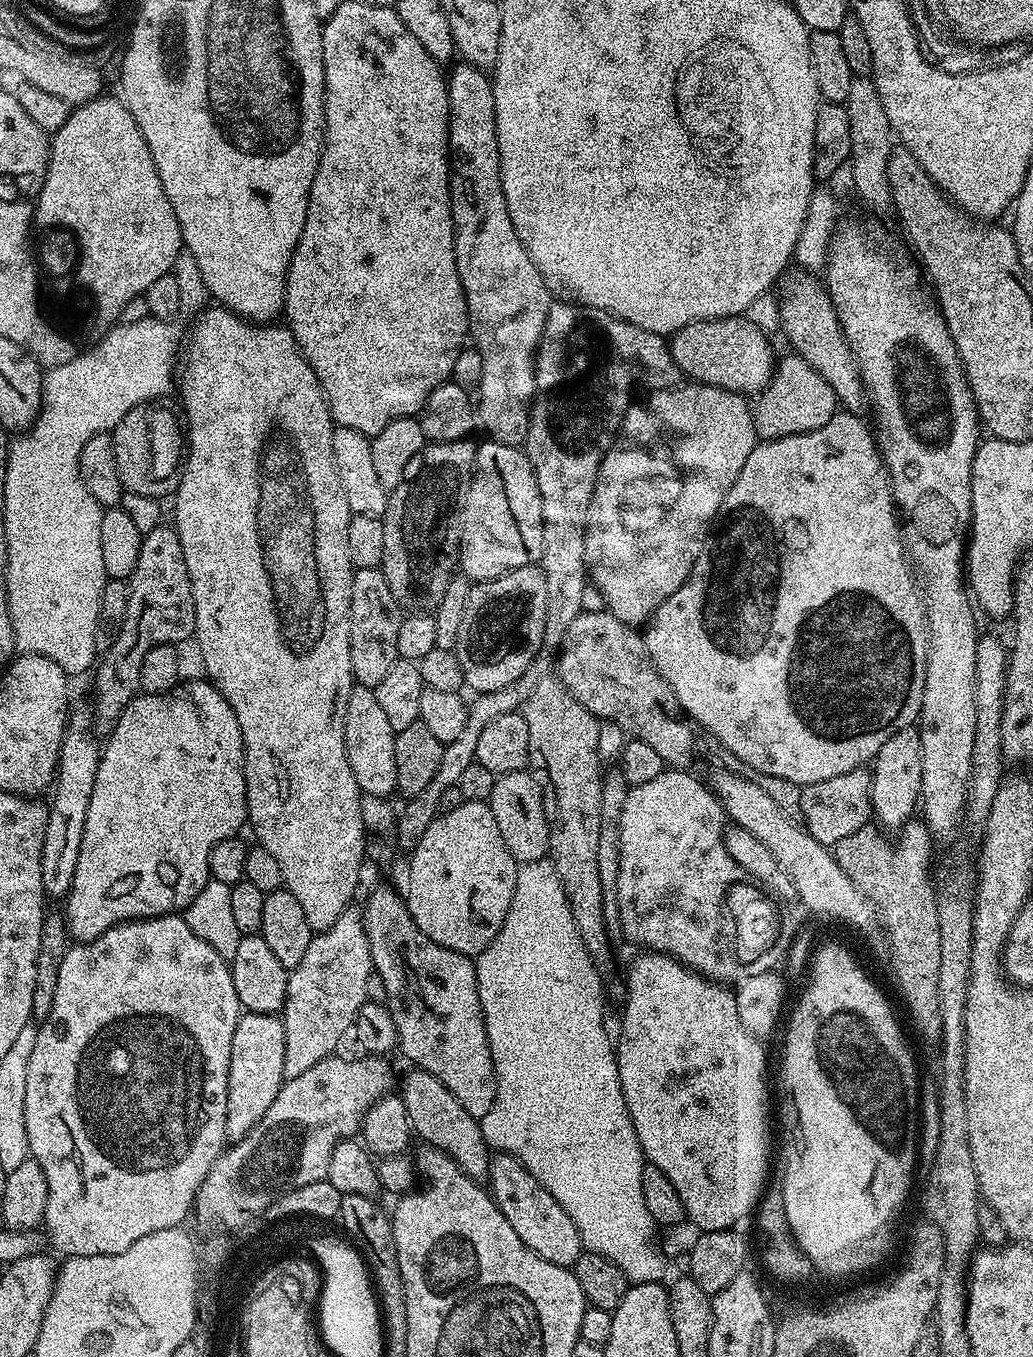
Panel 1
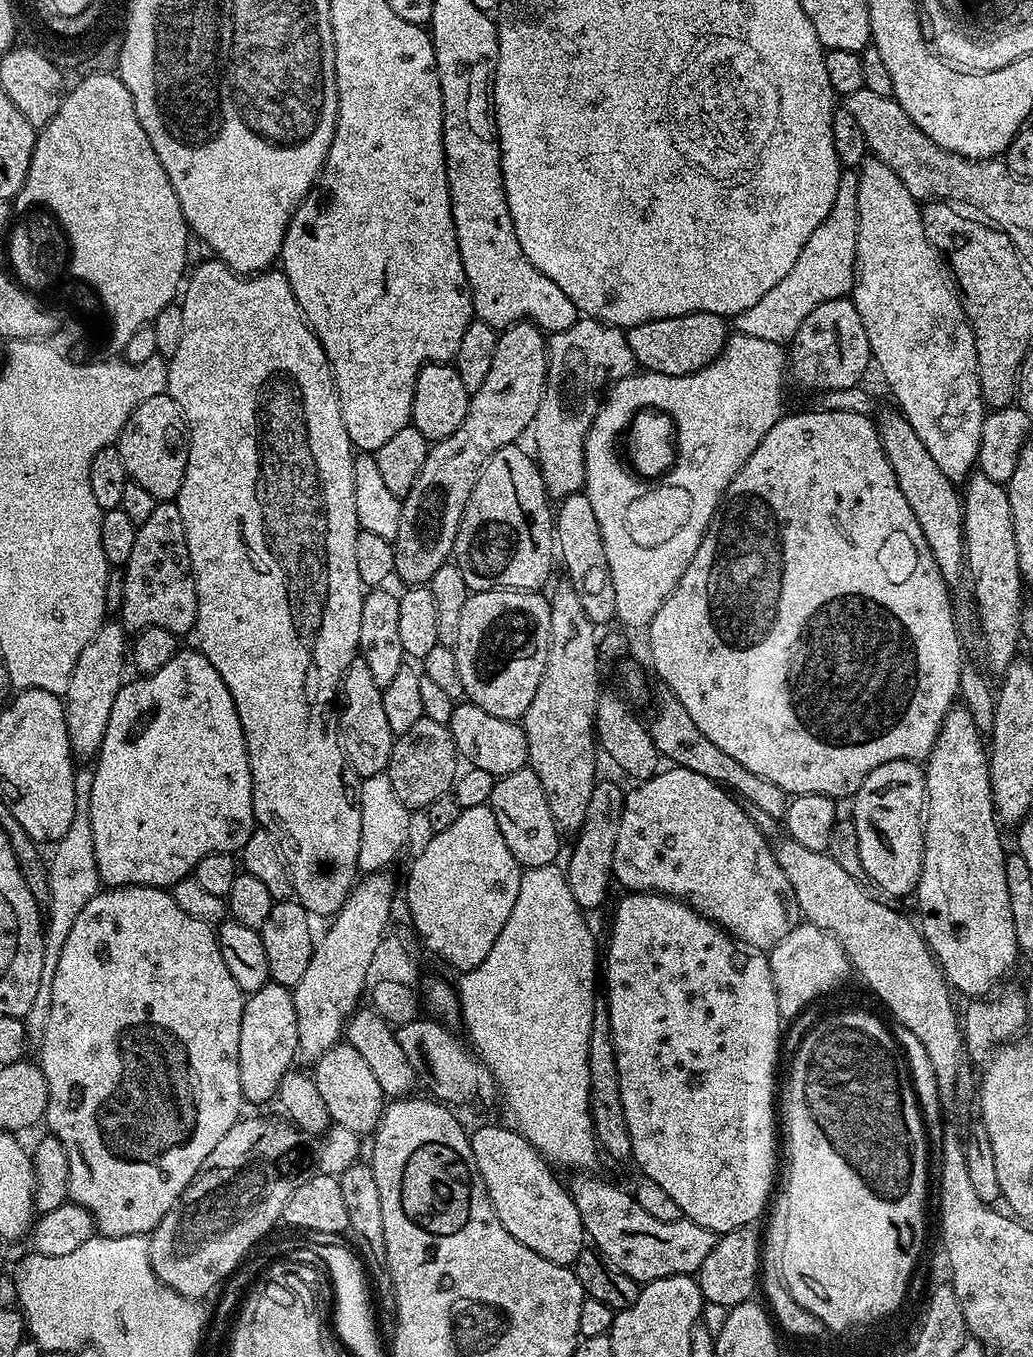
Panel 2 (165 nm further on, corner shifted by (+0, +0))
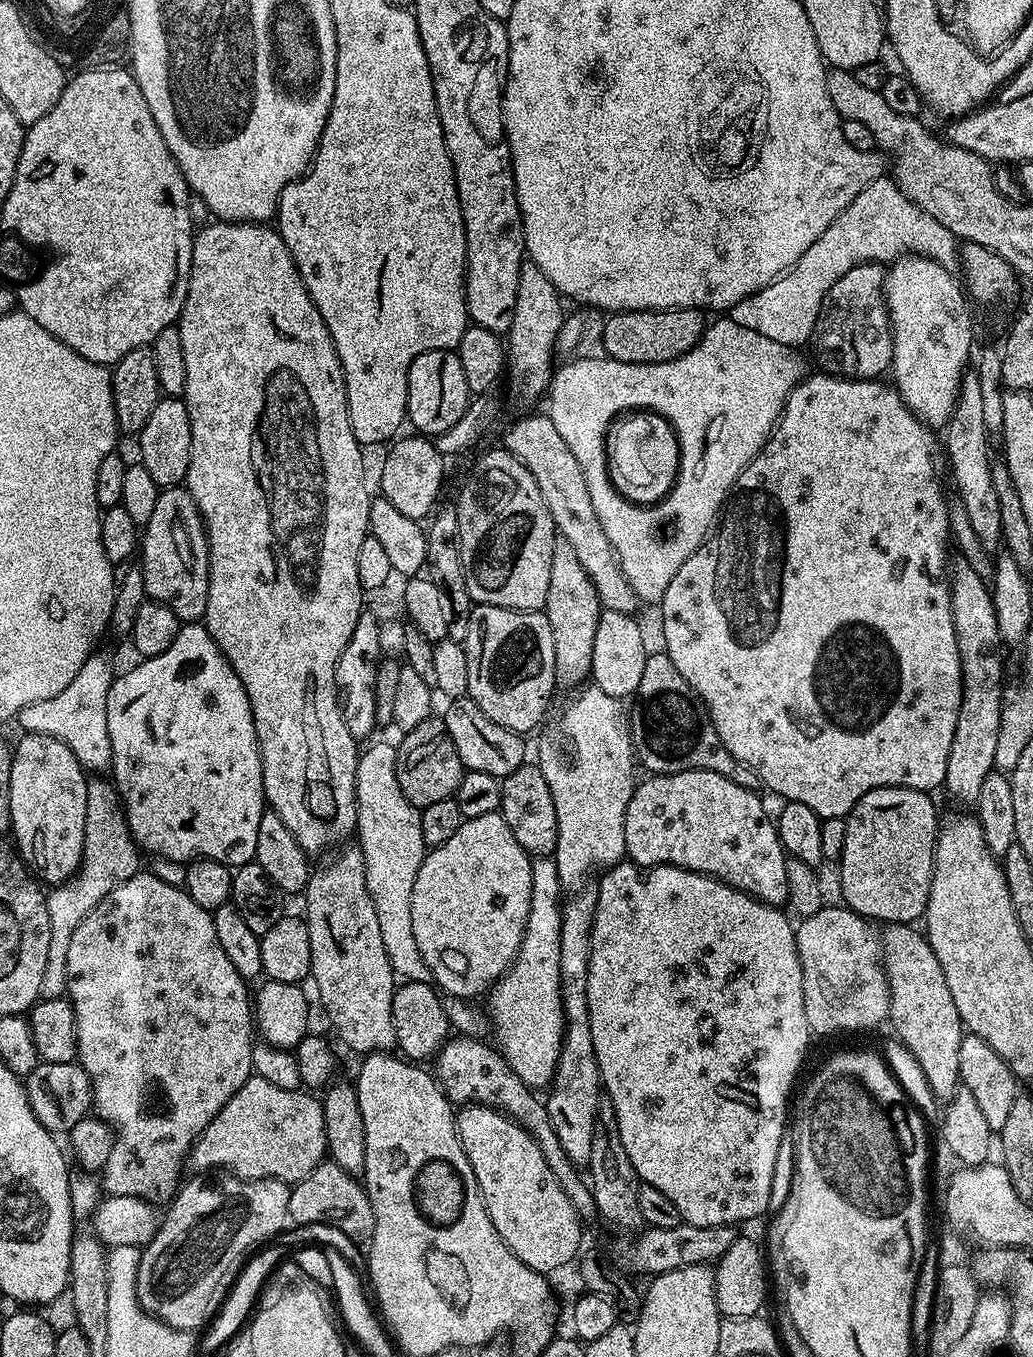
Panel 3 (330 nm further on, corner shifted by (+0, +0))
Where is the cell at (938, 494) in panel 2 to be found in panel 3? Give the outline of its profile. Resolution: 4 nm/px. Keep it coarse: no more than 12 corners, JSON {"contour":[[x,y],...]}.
{"contour":[[950,564],[962,698],[943,791],[975,805],[1004,705],[989,585]]}

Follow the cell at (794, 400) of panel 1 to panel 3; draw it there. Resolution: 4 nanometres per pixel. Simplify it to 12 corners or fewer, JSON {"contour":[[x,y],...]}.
{"contour":[[859,264],[824,295],[810,344],[825,373],[891,369],[885,269]]}

